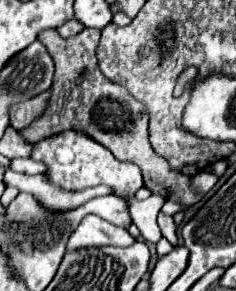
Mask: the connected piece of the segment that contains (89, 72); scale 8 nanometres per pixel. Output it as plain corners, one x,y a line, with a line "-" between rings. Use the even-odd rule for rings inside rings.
85,28
81,34
71,38
61,38
57,30
45,30
41,32
41,42
49,50
51,58
55,60
55,80
53,80
53,96
49,100
49,106
45,108
43,116
39,116
29,128
21,130
27,142
45,140
53,134
61,134
65,130
77,130
85,132
89,138
97,140
105,148
113,152
115,158
133,162
141,168
145,186
153,194
161,194
163,198
173,198
181,204
197,204
203,194
191,188
191,178
175,172
169,162
159,156
151,144
149,144
149,112
147,108
135,100
127,88
121,84
115,84
103,76
103,72
97,68
97,42
99,42
101,30

